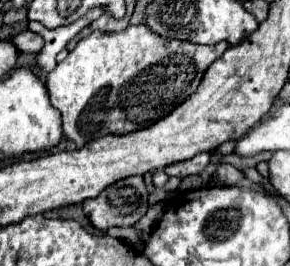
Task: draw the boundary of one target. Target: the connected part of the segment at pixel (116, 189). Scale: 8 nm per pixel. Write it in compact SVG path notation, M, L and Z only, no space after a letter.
M138 175L120 179L98 197L86 199L82 207L98 231L136 225L148 211L148 191L144 179Z

